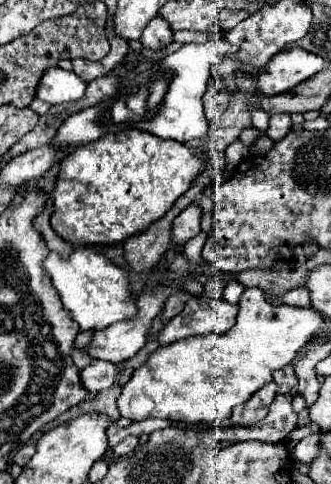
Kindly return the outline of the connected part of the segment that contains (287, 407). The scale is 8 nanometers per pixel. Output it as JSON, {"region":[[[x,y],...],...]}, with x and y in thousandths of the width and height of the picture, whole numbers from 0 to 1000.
{"region":[[[879,812],[837,816],[801,866],[770,874],[770,878],[752,878],[752,882],[698,878],[704,911],[710,915],[749,909],[807,915],[855,911],[897,882],[897,853],[879,841],[879,824],[885,824]]]}

